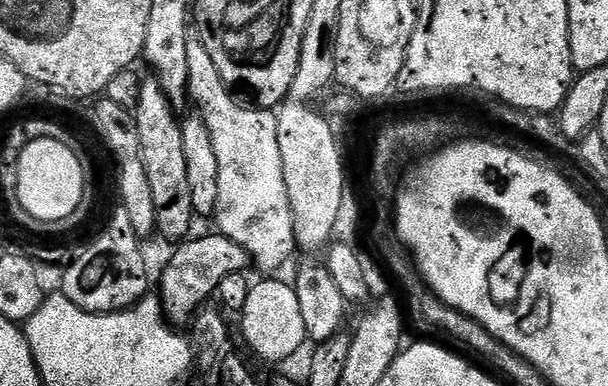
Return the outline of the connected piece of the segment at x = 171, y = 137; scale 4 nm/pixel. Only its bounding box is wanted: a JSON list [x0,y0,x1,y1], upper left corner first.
[134,76,194,244]

